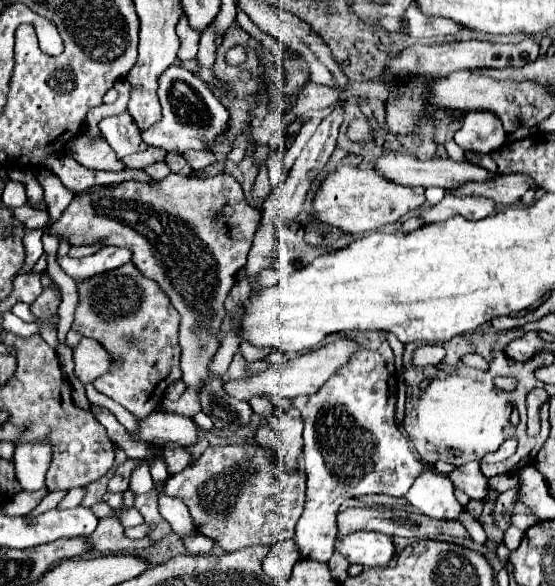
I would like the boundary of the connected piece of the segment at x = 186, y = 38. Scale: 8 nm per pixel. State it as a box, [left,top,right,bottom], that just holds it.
[178,16,200,60]

